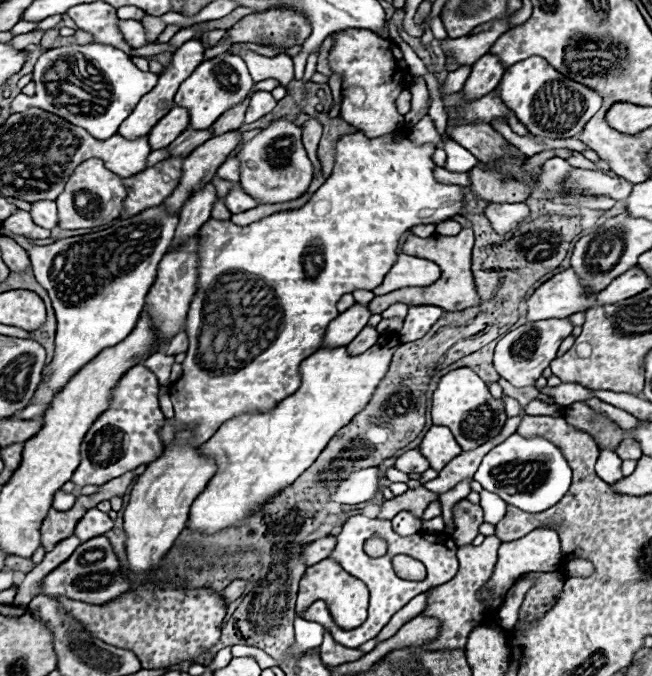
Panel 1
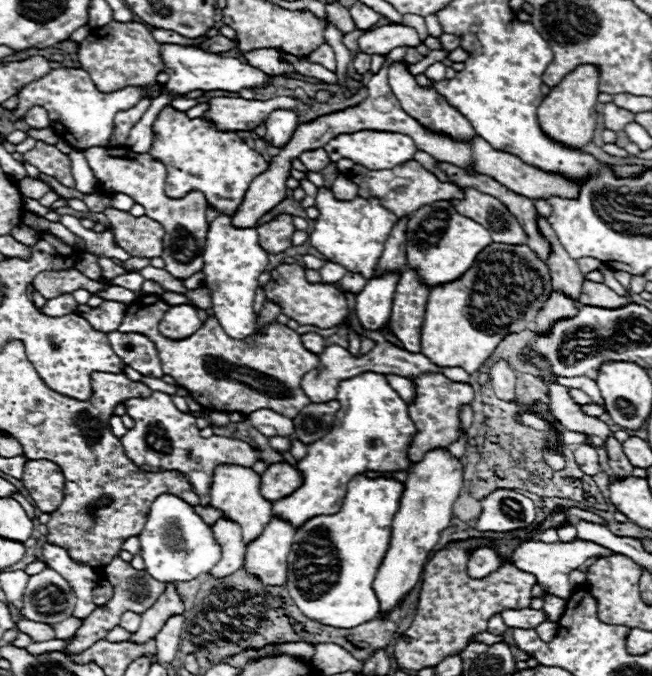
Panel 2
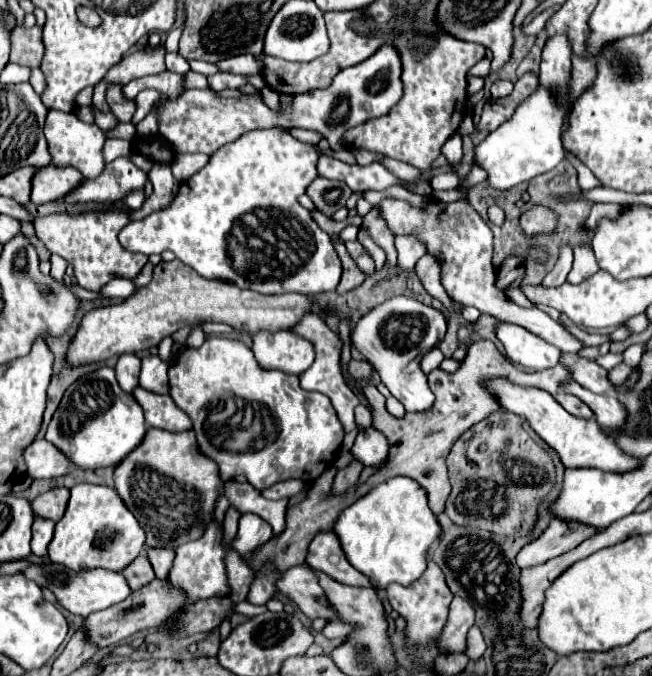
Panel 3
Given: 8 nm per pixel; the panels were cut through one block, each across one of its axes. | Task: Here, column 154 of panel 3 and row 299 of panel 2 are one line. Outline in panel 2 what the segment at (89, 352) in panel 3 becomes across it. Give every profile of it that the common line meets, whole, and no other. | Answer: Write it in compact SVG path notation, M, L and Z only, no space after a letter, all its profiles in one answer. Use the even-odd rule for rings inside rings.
M280 264L274 268L270 272L270 282L266 284L264 294L282 308L282 314L304 326L310 324L318 328L334 328L348 316L346 296L332 284L308 284L304 278L304 268L298 264Z

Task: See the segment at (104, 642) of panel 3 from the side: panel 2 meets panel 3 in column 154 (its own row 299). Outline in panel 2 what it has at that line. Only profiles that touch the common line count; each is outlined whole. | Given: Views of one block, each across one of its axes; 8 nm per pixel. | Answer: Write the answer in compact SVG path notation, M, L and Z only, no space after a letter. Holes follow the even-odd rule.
M584 280L582 290L580 290L580 300L582 300L582 304L602 306L602 308L616 308L616 306L620 308L620 306L624 306L628 302L626 296L618 296L606 284L590 282L590 280Z

